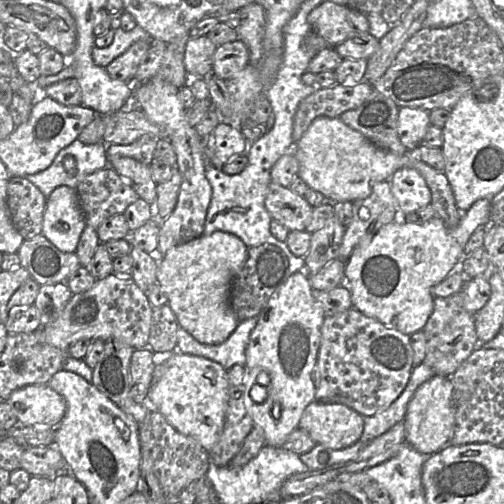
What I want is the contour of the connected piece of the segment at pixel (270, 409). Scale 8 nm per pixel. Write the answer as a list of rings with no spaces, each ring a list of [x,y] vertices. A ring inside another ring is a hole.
[[[306,271],[291,274],[258,316],[246,348],[244,400],[254,427],[263,431],[267,445],[281,448],[287,437],[298,428],[305,408],[316,400],[312,372],[325,318],[323,309],[313,296]],[[261,372],[269,376],[267,397],[264,402],[255,403],[249,393]]]

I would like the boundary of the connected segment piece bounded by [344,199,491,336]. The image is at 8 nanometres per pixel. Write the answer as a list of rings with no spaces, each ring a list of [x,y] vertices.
[[[479,199],[462,212],[457,227],[449,228],[439,217],[424,223],[393,221],[382,226],[370,242],[360,242],[344,266],[352,307],[405,335],[422,331],[433,312],[433,288],[458,270],[471,234],[487,225],[490,199]]]

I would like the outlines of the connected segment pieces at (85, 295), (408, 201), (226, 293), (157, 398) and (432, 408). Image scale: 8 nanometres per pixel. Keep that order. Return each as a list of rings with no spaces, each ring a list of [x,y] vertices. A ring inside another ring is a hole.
[[[111,274],[86,292],[74,294],[61,315],[42,328],[47,343],[61,350],[79,339],[119,340],[136,349],[147,347],[153,306],[131,277]]]
[[[402,167],[393,173],[389,182],[399,205],[399,216],[420,210],[431,203],[431,191],[416,169]]]
[[[215,231],[168,250],[158,259],[157,284],[167,296],[179,326],[198,342],[219,345],[235,331],[239,321],[230,306],[231,286],[243,268],[248,247],[237,236]]]
[[[154,353],[154,372],[148,404],[179,433],[193,437],[210,452],[224,428],[229,399],[227,371],[207,358],[174,353]]]
[[[434,375],[418,387],[403,419],[406,444],[425,455],[438,452],[449,442],[455,427],[454,390],[450,377]]]

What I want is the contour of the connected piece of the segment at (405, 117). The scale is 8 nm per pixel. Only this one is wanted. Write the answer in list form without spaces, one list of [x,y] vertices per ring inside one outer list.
[[[409,106],[400,107],[397,131],[407,150],[414,150],[421,144],[430,125],[429,111]]]

